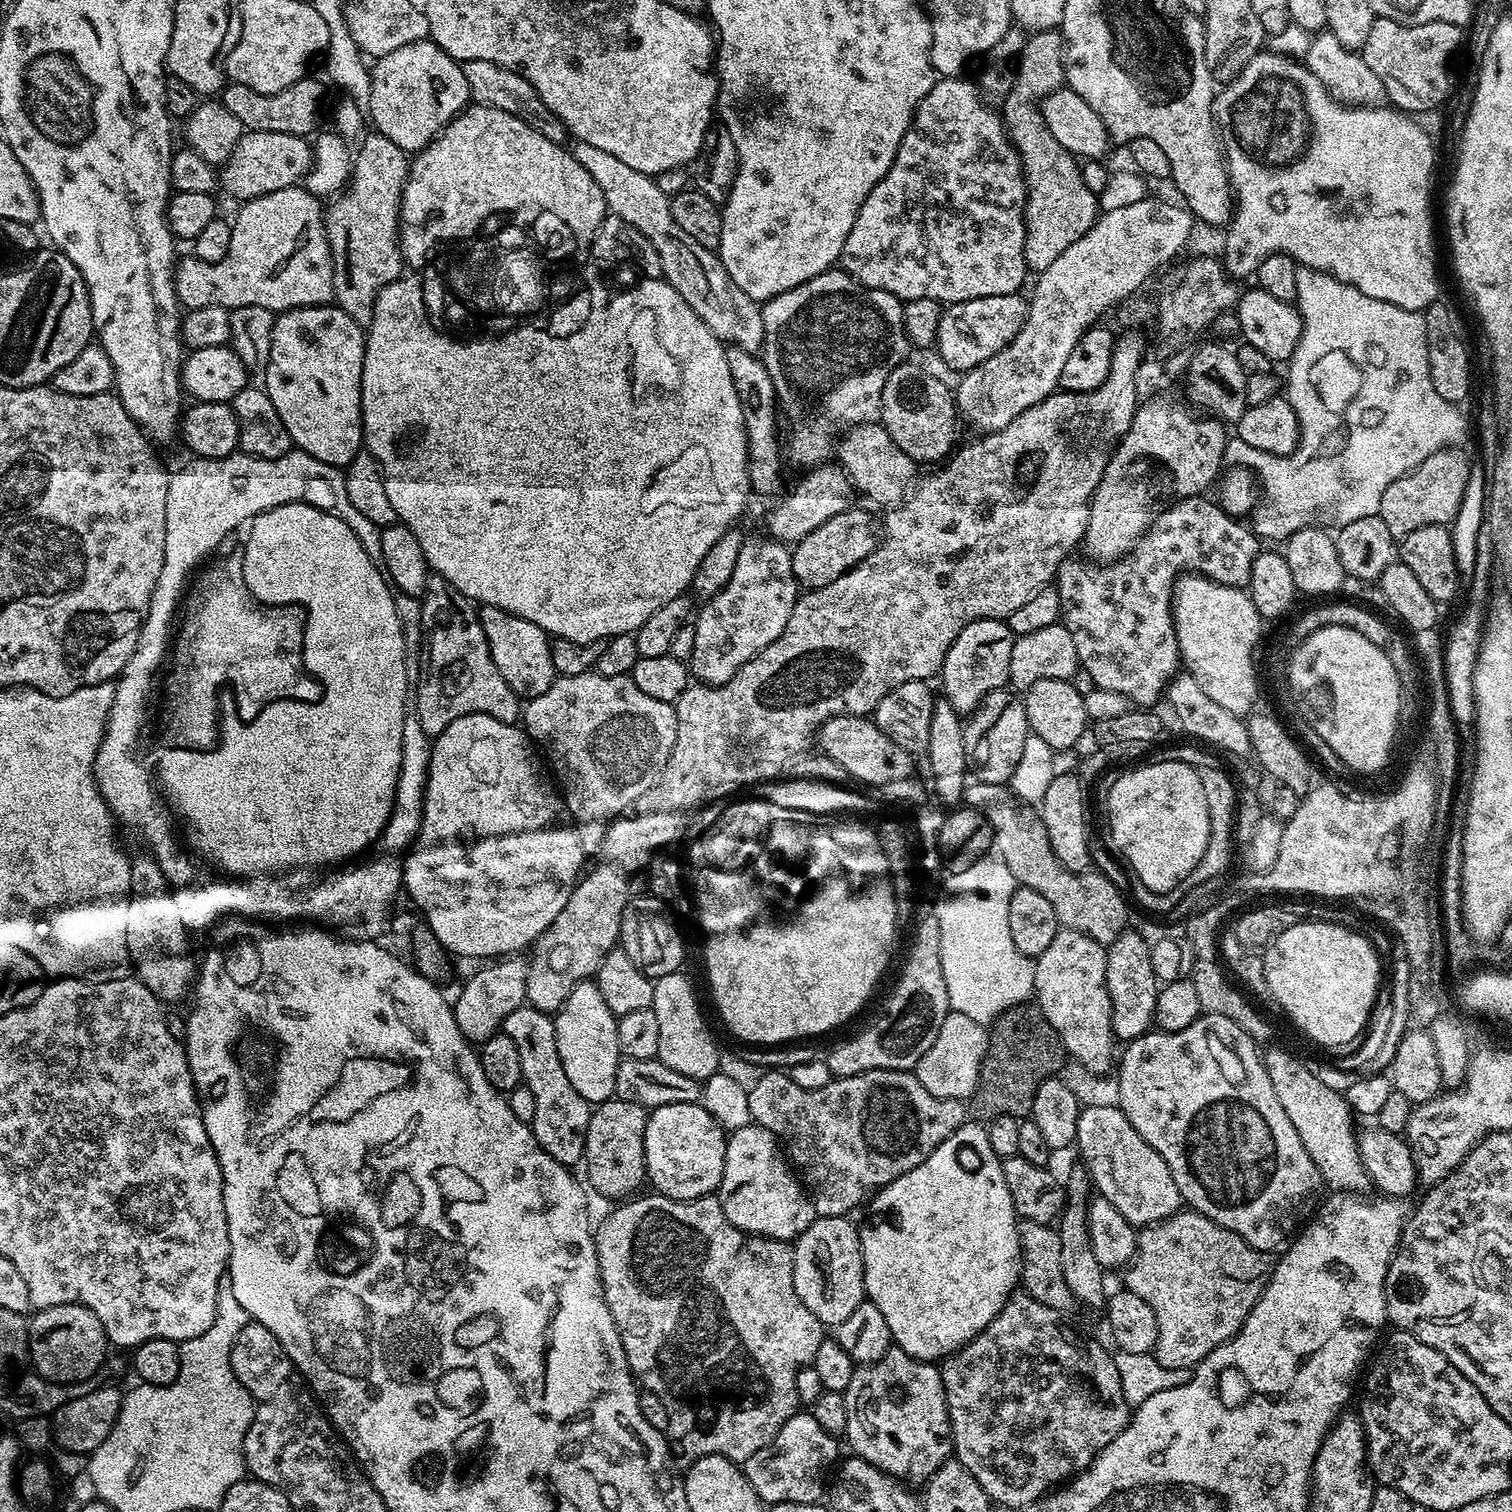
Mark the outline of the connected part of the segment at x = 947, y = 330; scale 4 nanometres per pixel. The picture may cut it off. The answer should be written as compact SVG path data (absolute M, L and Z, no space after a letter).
M1011 292L947 305L940 316L935 351L945 362L978 360L982 363L994 358L994 354L1003 350L1020 333L1028 318L1028 300L1022 297Z

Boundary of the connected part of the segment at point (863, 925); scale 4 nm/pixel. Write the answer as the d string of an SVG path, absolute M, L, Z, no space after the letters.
M848 818L845 824L813 823L810 830L784 830L776 836L779 848L778 866L774 870L776 880L751 876L750 874L724 874L707 872L704 876L704 893L698 897L700 903L700 924L708 937L704 940L704 968L708 971L708 984L716 999L716 1008L724 1019L724 1024L748 1046L784 1046L789 1042L800 1042L803 1036L820 1036L839 1024L844 1024L868 999L876 988L876 983L888 968L888 955L896 940L896 891L892 888L892 877L888 870L888 859L880 845L875 827L855 824Z

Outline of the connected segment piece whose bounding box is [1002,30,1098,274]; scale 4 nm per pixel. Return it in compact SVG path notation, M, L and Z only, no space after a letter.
M1033 31L1027 37L1024 51L1016 65L1016 84L1010 90L1002 107L1002 119L1007 127L1009 137L1020 153L1020 161L1024 167L1024 181L1028 187L1028 197L1024 207L1024 229L1026 242L1024 243L1024 257L1029 269L1039 274L1060 254L1065 253L1070 246L1082 238L1094 226L1098 217L1098 196L1086 186L1084 173L1077 157L1050 134L1050 126L1044 121L1044 100L1052 92L1065 87L1064 79L1064 37L1059 31Z

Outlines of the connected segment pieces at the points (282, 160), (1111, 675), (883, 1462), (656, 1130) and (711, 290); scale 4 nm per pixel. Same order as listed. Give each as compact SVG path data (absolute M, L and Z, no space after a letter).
M245 131L238 146L235 147L234 154L228 159L221 171L220 184L230 195L243 202L260 197L262 194L273 193L276 190L297 187L311 170L312 162L313 145L305 137L276 131Z
M1201 494L1169 503L1163 509L1165 512L1155 517L1154 527L1141 538L1136 550L1122 561L1088 566L1083 559L1069 558L1057 572L1062 622L1074 639L1081 667L1091 673L1098 688L1126 694L1137 707L1153 707L1180 668L1180 646L1173 616L1177 581L1185 574L1199 574L1219 584L1239 588L1247 585L1252 577L1256 556L1262 550L1261 541L1247 523L1228 515L1215 499L1208 498Z
M895 1346L878 1362L859 1365L850 1378L850 1386L844 1391L846 1402L846 1441L859 1459L872 1464L889 1476L904 1482L910 1480L928 1481L953 1455L952 1427L944 1397L944 1387L939 1367L926 1360L915 1360L910 1354Z
M697 1102L694 1104L671 1104L670 1106L658 1106L651 1109L646 1122L646 1130L644 1131L644 1167L646 1169L647 1179L652 1180L652 1184L657 1193L661 1196L669 1196L671 1200L697 1200L699 1196L713 1195L719 1189L722 1182L722 1174L724 1173L724 1163L726 1162L726 1146L728 1145L728 1136L726 1130L720 1125L719 1120L716 1120L709 1114L707 1107L703 1103Z
M580 141L574 146L572 153L575 160L598 183L609 213L638 229L651 242L662 262L663 279L678 290L690 310L694 310L694 314L698 314L704 325L725 345L741 348L743 352L759 353L759 348L766 344L761 305L752 300L750 294L734 288L732 279L726 274L719 255L713 249L699 245L674 222L671 199L657 185L659 183L653 177L631 169L626 162L607 154L606 150Z

